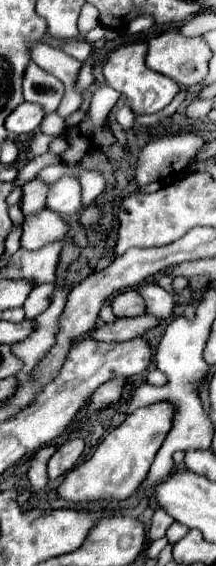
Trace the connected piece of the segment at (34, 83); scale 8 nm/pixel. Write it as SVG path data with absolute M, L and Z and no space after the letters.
M30 61L24 71L24 99L38 103L44 107L46 113L52 113L56 111L62 95L64 85Z

